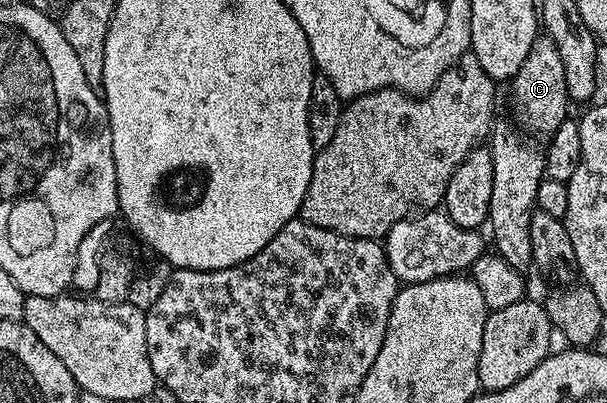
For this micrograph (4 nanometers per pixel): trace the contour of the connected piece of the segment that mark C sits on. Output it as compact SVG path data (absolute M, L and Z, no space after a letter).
M546 34L536 37L521 70L517 70L517 74L510 80L509 88L511 88L511 100L515 103L514 119L520 129L528 133L536 132L531 133L536 137L547 138L557 130L557 126L561 126L563 120L568 119L569 97L565 86L565 66L561 66L561 54L557 54L553 38L549 38Z

